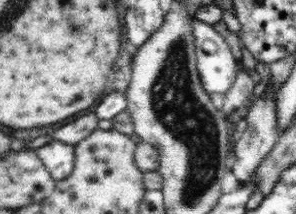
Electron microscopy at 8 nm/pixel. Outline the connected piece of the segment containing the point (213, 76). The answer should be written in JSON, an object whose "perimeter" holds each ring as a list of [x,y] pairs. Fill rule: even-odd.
{"perimeter":[[[196,18],[192,23],[192,34],[197,69],[205,91],[209,94],[226,93],[236,79],[238,59],[212,24]]]}

